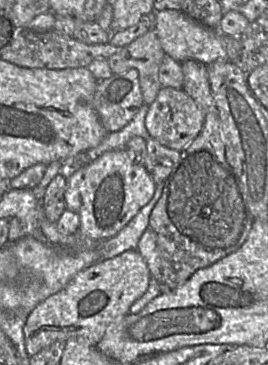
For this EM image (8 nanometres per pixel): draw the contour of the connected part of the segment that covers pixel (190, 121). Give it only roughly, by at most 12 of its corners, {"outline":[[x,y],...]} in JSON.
{"outline":[[162,87],[148,106],[149,135],[181,152],[204,113],[184,90]]}

